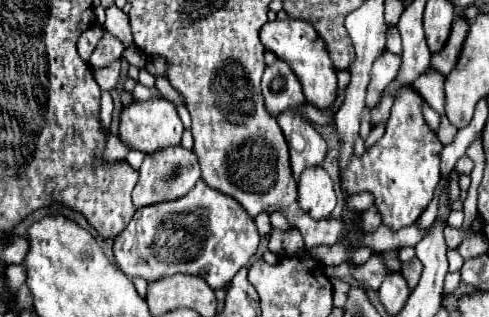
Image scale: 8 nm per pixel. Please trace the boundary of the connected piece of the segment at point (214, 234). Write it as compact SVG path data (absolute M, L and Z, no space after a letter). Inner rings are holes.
M199 180L199 184L195 184L195 188L187 192L187 196L175 202L159 202L147 208L139 208L131 224L115 238L113 254L119 270L129 278L141 276L151 284L151 280L155 282L163 276L191 274L191 276L203 278L215 290L215 288L225 288L231 282L231 278L243 266L247 266L249 258L257 252L257 246L259 246L259 232L257 232L255 220L247 216L245 208L231 196L221 194Z

